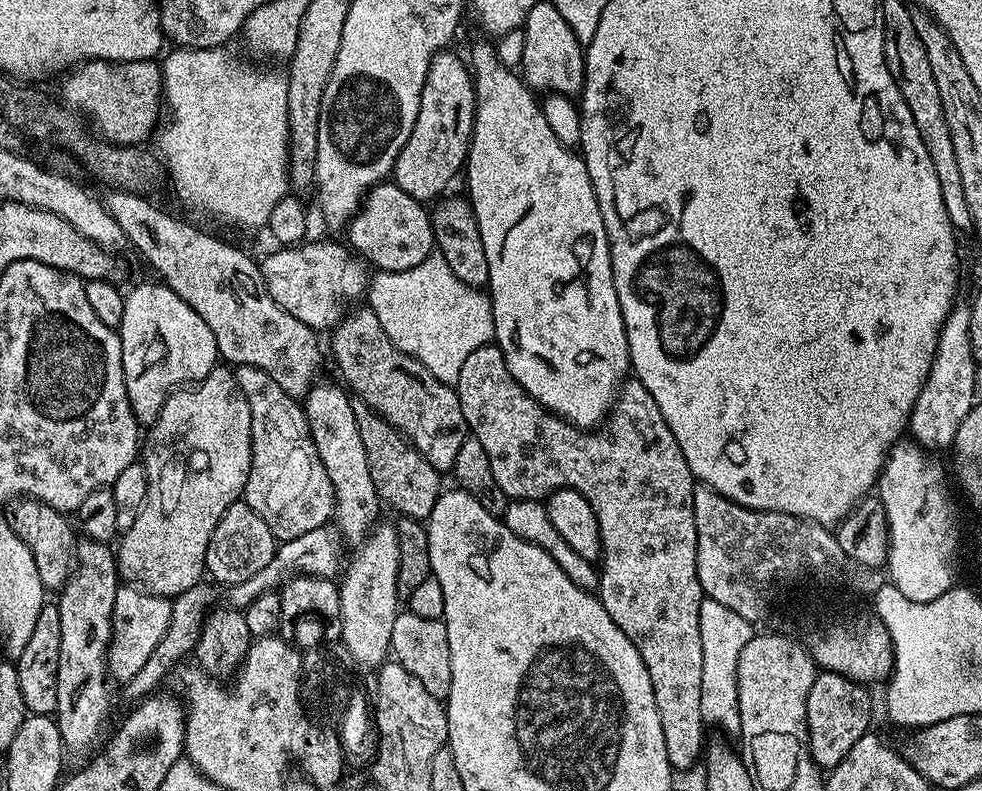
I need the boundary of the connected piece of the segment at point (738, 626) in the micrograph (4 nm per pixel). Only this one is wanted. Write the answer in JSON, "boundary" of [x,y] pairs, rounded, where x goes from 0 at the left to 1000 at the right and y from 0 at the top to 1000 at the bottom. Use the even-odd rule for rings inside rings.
{"boundary":[[[718,756],[711,776],[715,796],[715,908],[718,917],[748,927],[754,919],[752,898],[752,827],[768,802],[767,785],[747,776],[747,771]]]}

